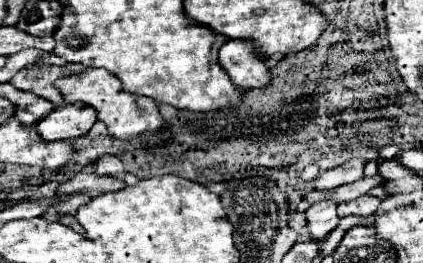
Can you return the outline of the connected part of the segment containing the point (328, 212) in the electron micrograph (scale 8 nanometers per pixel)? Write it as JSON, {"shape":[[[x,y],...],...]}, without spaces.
{"shape":[[[327,199],[327,201],[319,201],[319,203],[313,203],[305,215],[307,215],[307,225],[309,225],[309,231],[315,239],[325,239],[337,225],[339,225],[339,215],[335,211],[337,203]]]}

